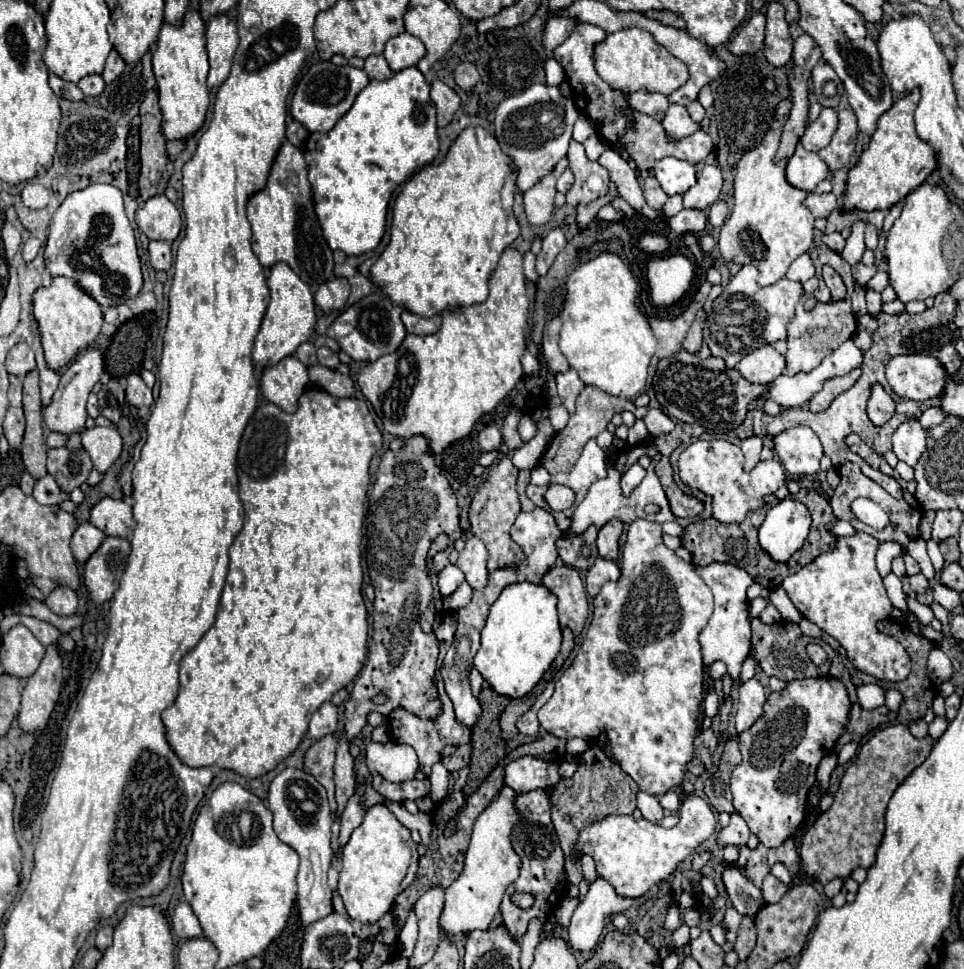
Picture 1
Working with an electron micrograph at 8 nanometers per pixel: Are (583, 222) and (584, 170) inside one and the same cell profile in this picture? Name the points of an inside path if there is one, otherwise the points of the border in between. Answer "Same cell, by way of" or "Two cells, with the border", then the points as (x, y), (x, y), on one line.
Two cells, with the border (574, 209), (579, 205), (585, 206), (593, 201), (596, 201), (601, 197), (604, 197), (609, 191), (609, 185), (611, 181)

